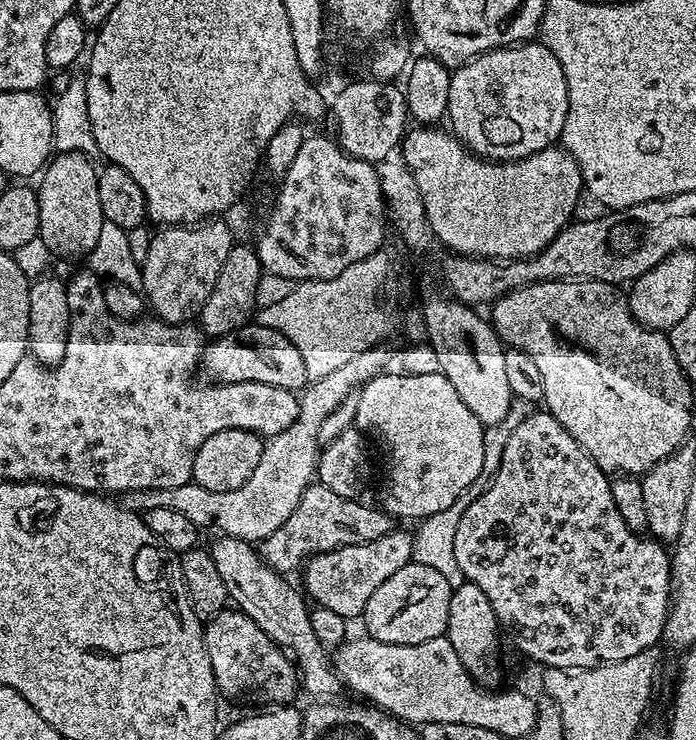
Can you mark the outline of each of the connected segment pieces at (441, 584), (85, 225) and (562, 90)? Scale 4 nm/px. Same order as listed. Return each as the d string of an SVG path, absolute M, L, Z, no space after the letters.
M407 564L398 570L398 574L386 578L374 594L370 594L370 602L366 602L362 623L368 627L367 635L378 642L392 644L418 644L427 642L431 639L445 635L448 630L448 619L450 618L450 598L452 597L453 588L438 570L430 570L430 566L421 564Z
M82 152L57 153L45 165L37 187L39 198L39 240L51 257L85 259L99 239L105 222L98 195L98 170Z
M542 42L487 52L452 72L447 123L469 152L485 160L521 160L553 147L568 109L566 74Z

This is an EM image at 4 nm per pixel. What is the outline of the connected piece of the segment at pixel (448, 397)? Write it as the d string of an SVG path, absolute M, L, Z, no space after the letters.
M392 370L368 381L359 389L359 394L355 427L375 443L377 440L388 459L388 493L382 507L389 516L419 522L430 514L438 514L438 510L446 510L446 506L451 506L458 494L465 492L474 478L478 478L482 470L485 425L462 402L441 371L411 376Z

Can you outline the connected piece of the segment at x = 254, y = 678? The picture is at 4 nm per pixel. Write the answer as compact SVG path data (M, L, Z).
M235 606L224 608L218 614L214 614L203 625L204 645L206 646L206 658L210 658L210 670L214 672L214 682L217 693L224 696L244 696L247 692L253 692L260 700L265 700L268 706L288 706L298 692L298 673L292 662L292 657L283 652L262 630L250 619L246 613L241 612Z

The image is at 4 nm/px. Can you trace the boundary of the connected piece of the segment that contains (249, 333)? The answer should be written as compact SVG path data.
M257 322L244 324L230 334L217 336L211 342L205 343L200 364L202 372L208 375L205 377L217 384L262 382L266 386L282 386L282 390L299 393L310 383L305 361L299 354L298 347L278 330Z

